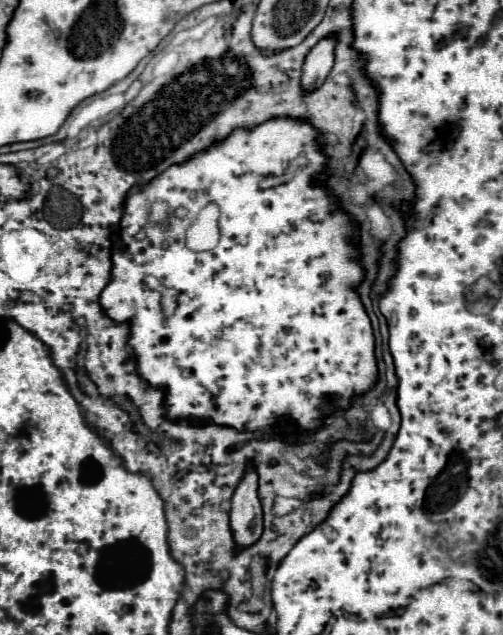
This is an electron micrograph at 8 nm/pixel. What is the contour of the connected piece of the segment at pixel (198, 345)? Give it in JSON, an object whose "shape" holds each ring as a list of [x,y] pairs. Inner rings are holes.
{"shape":[[[280,117],[278,121],[266,121],[254,129],[236,129],[226,141],[222,141],[222,145],[214,145],[214,149],[208,149],[206,153],[198,153],[198,157],[192,157],[182,165],[172,165],[162,175],[158,175],[154,181],[150,181],[150,185],[134,187],[128,193],[122,223],[120,223],[120,241],[118,237],[114,237],[116,245],[114,245],[114,255],[112,255],[112,261],[114,261],[112,281],[102,291],[100,305],[104,307],[110,319],[132,323],[130,349],[138,365],[138,375],[142,375],[150,385],[166,387],[166,407],[168,407],[166,415],[168,417],[210,417],[210,421],[218,421],[218,425],[238,425],[238,429],[248,429],[248,431],[270,431],[284,417],[292,417],[300,429],[316,429],[320,425],[320,415],[328,413],[332,403],[338,401],[338,407],[346,409],[350,405],[352,395],[362,395],[376,383],[378,369],[376,369],[376,359],[374,359],[372,325],[364,311],[364,305],[354,293],[354,287],[364,277],[356,261],[356,249],[352,245],[354,227],[350,219],[342,211],[338,211],[338,203],[328,195],[328,191],[322,185],[314,183],[316,177],[318,179],[324,177],[324,165],[326,165],[326,155],[320,151],[320,145],[314,141],[314,129],[310,129],[310,125],[298,125],[298,121],[286,121],[286,117]],[[152,201],[164,201],[168,205],[170,225],[166,229],[148,221],[146,211]],[[204,203],[218,205],[222,239],[214,251],[194,253],[194,251],[188,251],[186,245],[182,245],[184,231],[190,225],[192,217],[204,207]],[[178,207],[188,209],[184,219],[178,219],[172,215]],[[148,275],[156,277],[162,287],[172,287],[178,291],[176,311],[172,317],[166,319],[164,315],[158,315],[162,295],[160,291],[144,283]]]}

